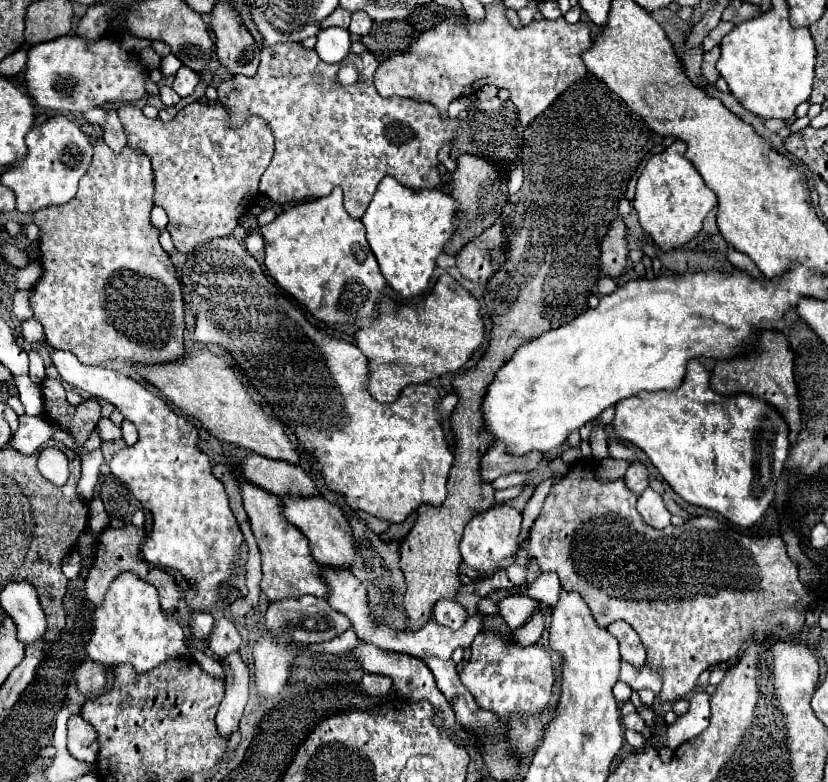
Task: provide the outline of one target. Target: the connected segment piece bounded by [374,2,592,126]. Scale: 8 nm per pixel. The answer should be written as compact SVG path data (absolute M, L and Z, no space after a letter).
M504 2L486 6L482 20L470 20L466 14L458 14L440 22L438 26L422 32L418 40L400 54L394 54L380 62L376 68L376 90L380 96L400 96L412 98L416 102L430 102L446 118L448 106L460 96L470 96L480 86L492 84L496 88L506 88L514 104L518 120L522 126L528 126L540 112L544 112L570 84L584 78L587 68L580 60L582 52L590 48L590 28L584 22L568 24L564 18L558 20L534 20L526 28L514 28L506 18Z

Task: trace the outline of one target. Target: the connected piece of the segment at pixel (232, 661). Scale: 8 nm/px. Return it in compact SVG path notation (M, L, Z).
M238 652L224 656L220 662L226 672L226 696L218 708L216 724L220 736L230 738L230 734L238 730L248 700L248 666Z

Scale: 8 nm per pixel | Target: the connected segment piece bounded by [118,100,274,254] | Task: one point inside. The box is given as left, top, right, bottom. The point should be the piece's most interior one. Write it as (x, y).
(207, 173)

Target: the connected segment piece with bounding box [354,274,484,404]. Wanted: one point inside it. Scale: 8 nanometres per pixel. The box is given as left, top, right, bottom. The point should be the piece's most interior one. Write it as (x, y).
(412, 343)

